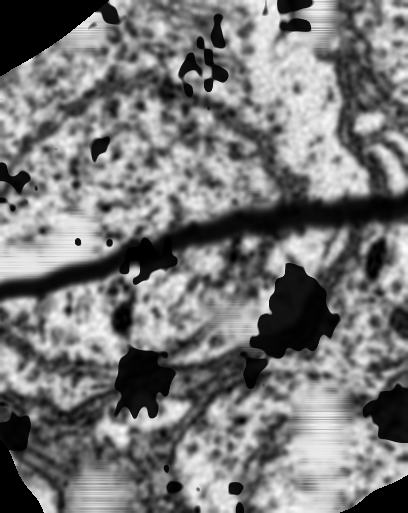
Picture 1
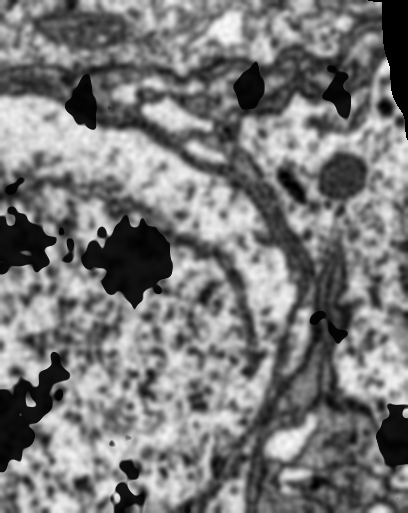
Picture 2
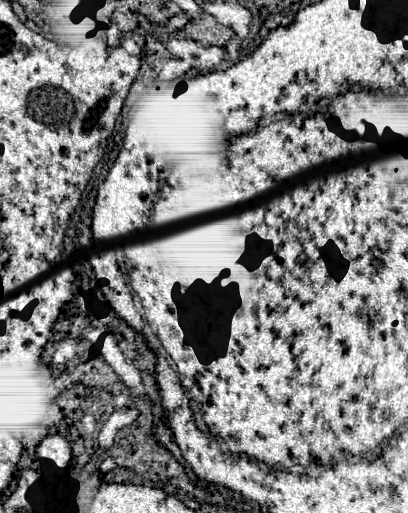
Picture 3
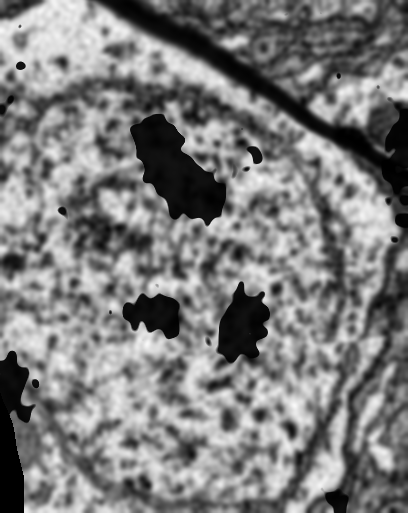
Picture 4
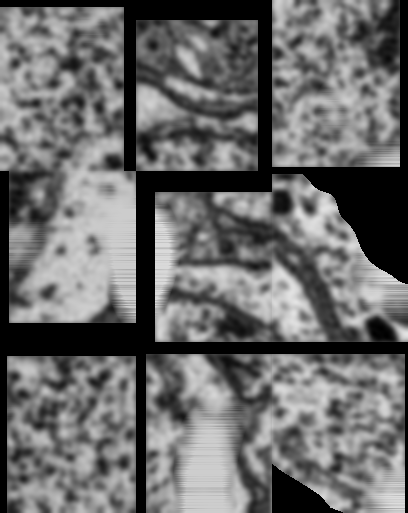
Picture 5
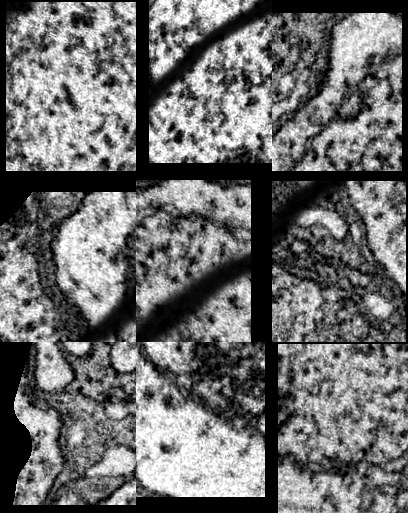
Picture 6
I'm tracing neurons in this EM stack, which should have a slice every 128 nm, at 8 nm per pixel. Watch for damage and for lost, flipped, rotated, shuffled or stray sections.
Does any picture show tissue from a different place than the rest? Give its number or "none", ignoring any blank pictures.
none

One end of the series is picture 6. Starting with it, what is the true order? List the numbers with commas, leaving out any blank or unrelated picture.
6, 5, 4, 3, 2, 1

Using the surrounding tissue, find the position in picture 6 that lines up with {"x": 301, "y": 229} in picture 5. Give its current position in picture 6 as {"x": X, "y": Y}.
{"x": 21, "y": 245}

